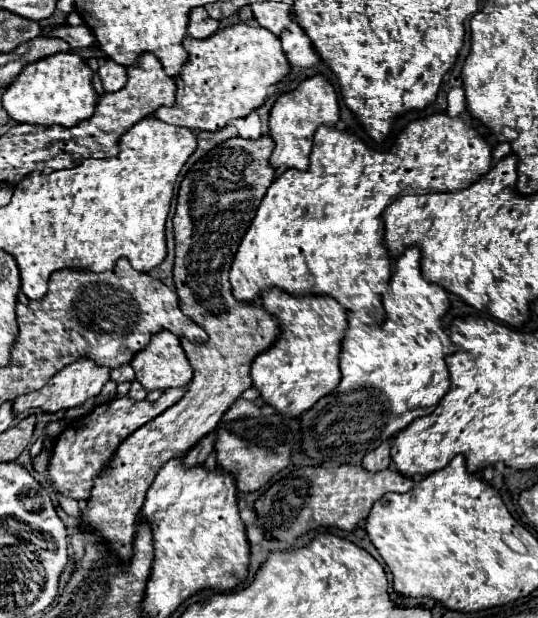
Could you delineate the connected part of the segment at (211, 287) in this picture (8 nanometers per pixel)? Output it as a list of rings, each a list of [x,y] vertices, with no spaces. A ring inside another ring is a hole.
[[[260,135],[258,139],[230,137],[196,161],[180,183],[176,215],[172,219],[176,239],[172,275],[182,313],[208,333],[208,341],[192,343],[190,339],[180,337],[194,369],[194,377],[186,385],[184,397],[150,423],[136,429],[118,447],[110,467],[96,479],[90,493],[82,519],[86,527],[98,529],[98,533],[112,543],[120,559],[130,559],[138,515],[156,471],[168,459],[184,457],[198,439],[216,429],[222,415],[252,385],[252,359],[278,339],[278,319],[274,319],[264,305],[238,301],[232,295],[228,281],[238,243],[254,219],[266,189],[274,181],[276,171],[270,167],[272,149],[274,141],[268,135]],[[218,295],[222,297],[224,307],[218,307]]]

